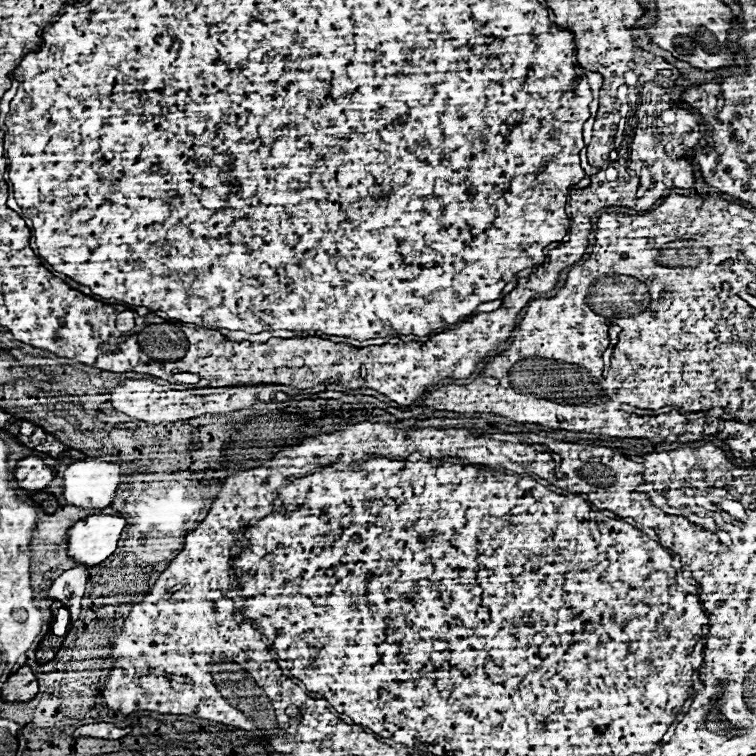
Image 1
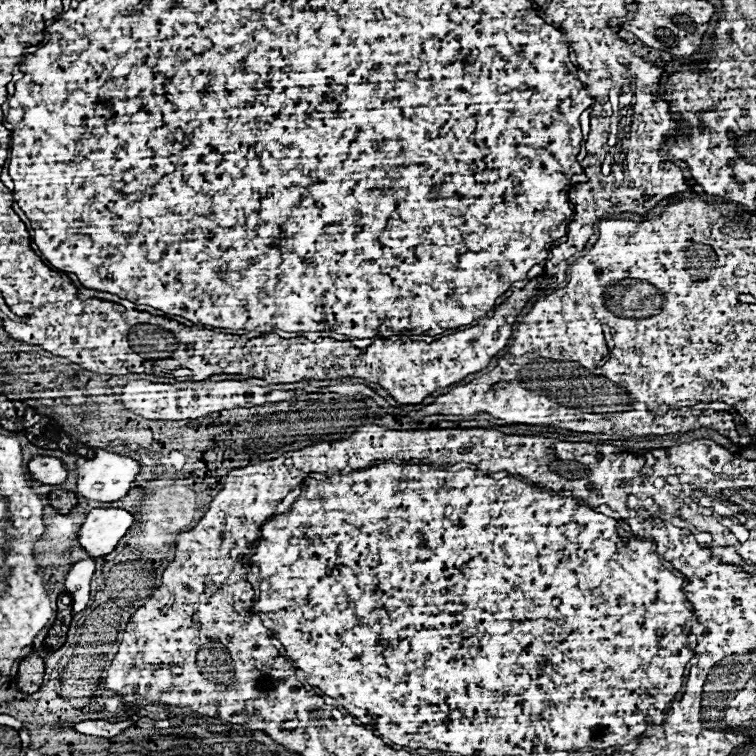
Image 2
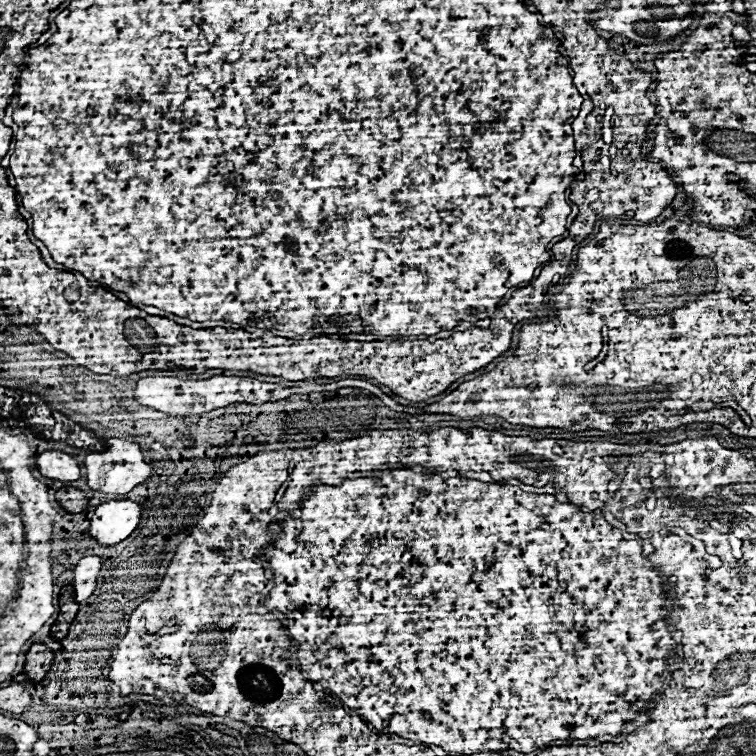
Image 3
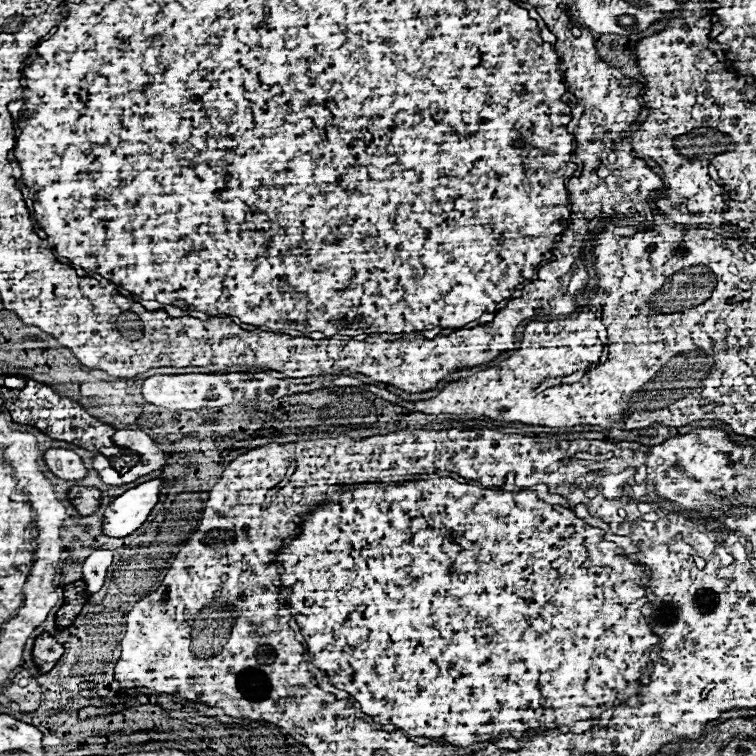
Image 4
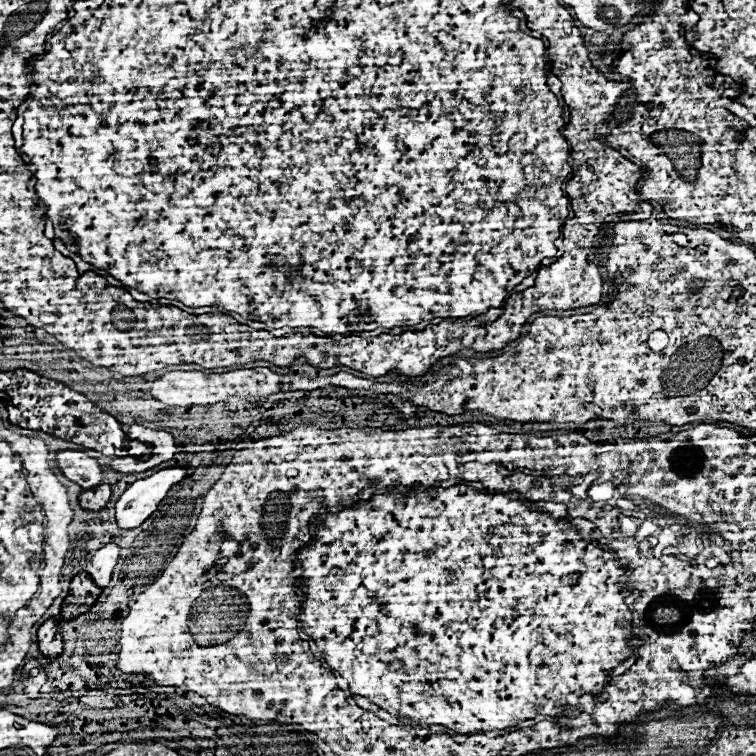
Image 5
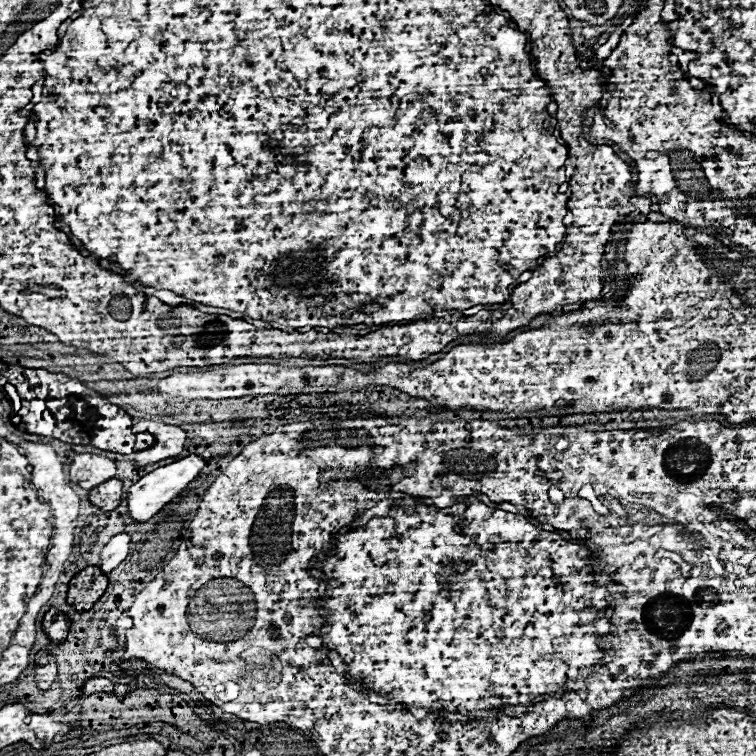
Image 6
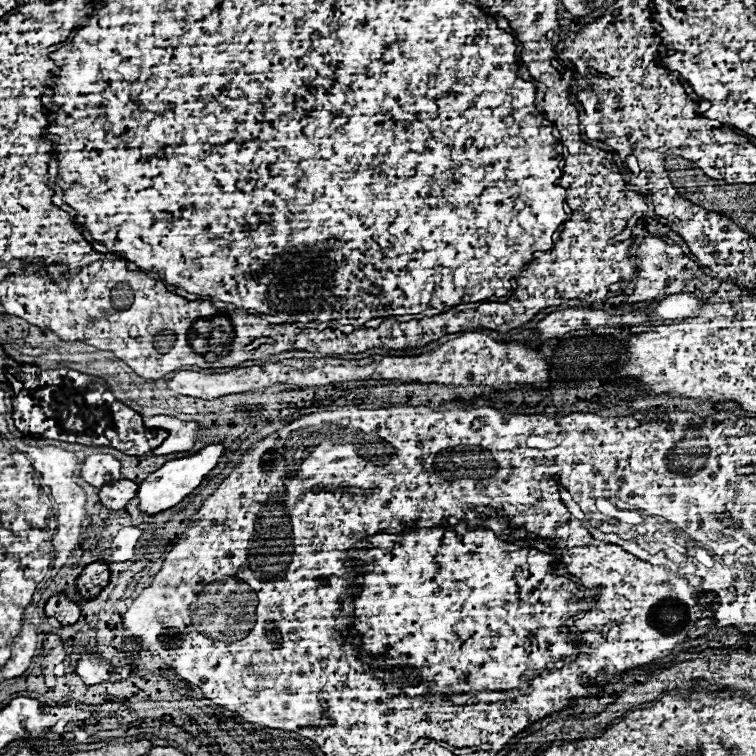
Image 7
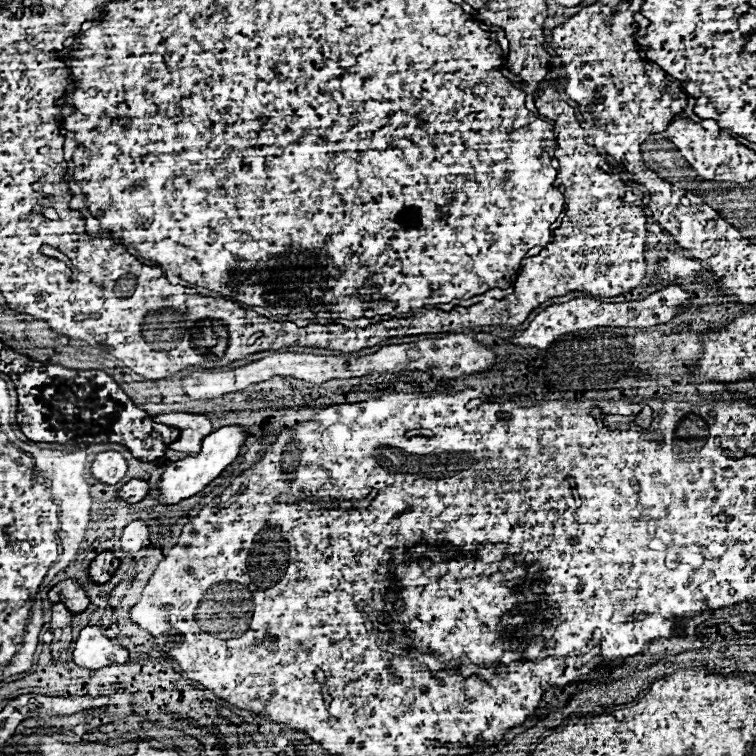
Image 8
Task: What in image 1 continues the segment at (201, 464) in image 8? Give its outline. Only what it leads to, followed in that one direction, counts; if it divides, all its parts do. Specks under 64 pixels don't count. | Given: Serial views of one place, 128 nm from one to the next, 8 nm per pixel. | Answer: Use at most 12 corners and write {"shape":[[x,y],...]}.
{"shape":[[92,514],[68,530],[68,558],[88,568],[116,550],[126,520]]}

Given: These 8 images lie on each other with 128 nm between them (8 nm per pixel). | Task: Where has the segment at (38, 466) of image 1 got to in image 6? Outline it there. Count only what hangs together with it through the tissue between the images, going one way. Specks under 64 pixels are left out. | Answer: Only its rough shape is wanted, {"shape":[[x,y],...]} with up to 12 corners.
{"shape":[[76,454],[70,480],[92,490],[116,476],[116,464],[96,454]]}

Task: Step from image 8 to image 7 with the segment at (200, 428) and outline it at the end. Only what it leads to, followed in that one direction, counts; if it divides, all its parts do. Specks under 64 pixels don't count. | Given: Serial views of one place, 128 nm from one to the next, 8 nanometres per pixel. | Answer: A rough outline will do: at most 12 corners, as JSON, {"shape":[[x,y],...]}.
{"shape":[[170,416],[144,420],[148,428],[168,432],[168,438],[144,456],[164,456],[192,450],[198,438],[194,422]]}

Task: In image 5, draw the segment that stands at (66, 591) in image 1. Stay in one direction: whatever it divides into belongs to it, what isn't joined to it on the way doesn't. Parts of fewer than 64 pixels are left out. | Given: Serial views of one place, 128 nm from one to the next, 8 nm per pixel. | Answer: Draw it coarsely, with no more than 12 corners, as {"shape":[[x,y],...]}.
{"shape":[[116,544],[102,546],[90,560],[88,574],[106,588],[120,558]]}

